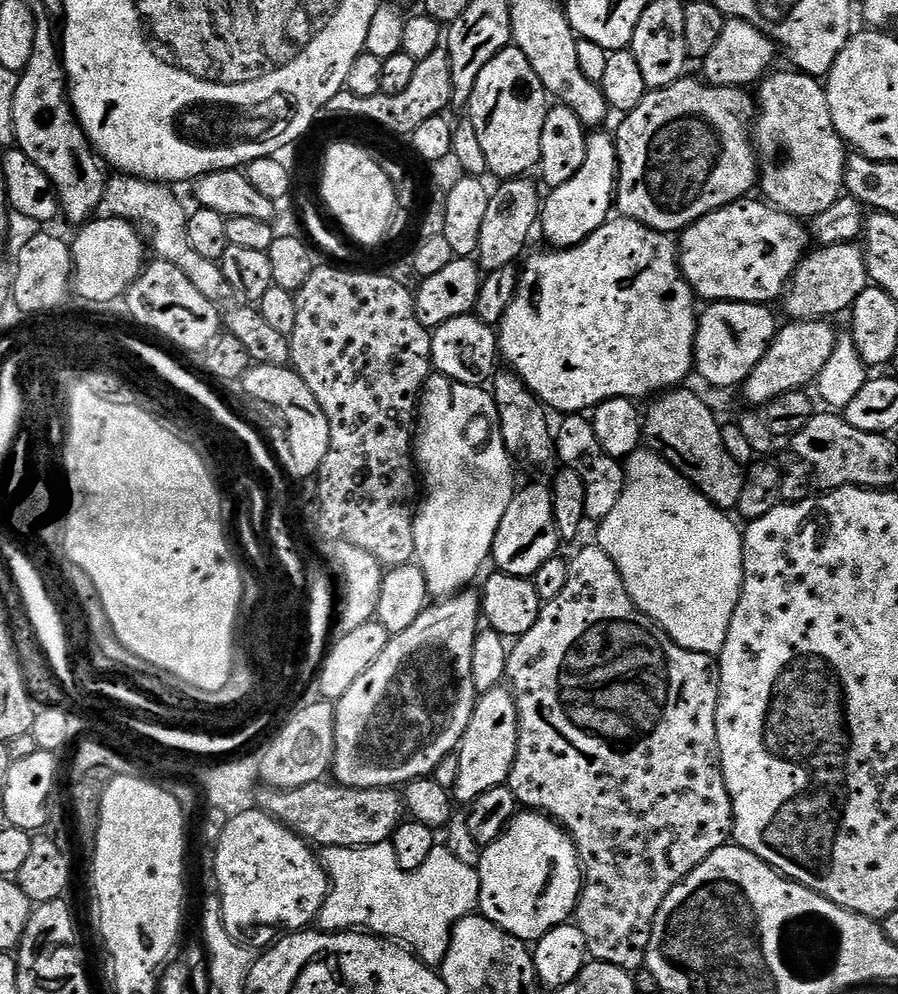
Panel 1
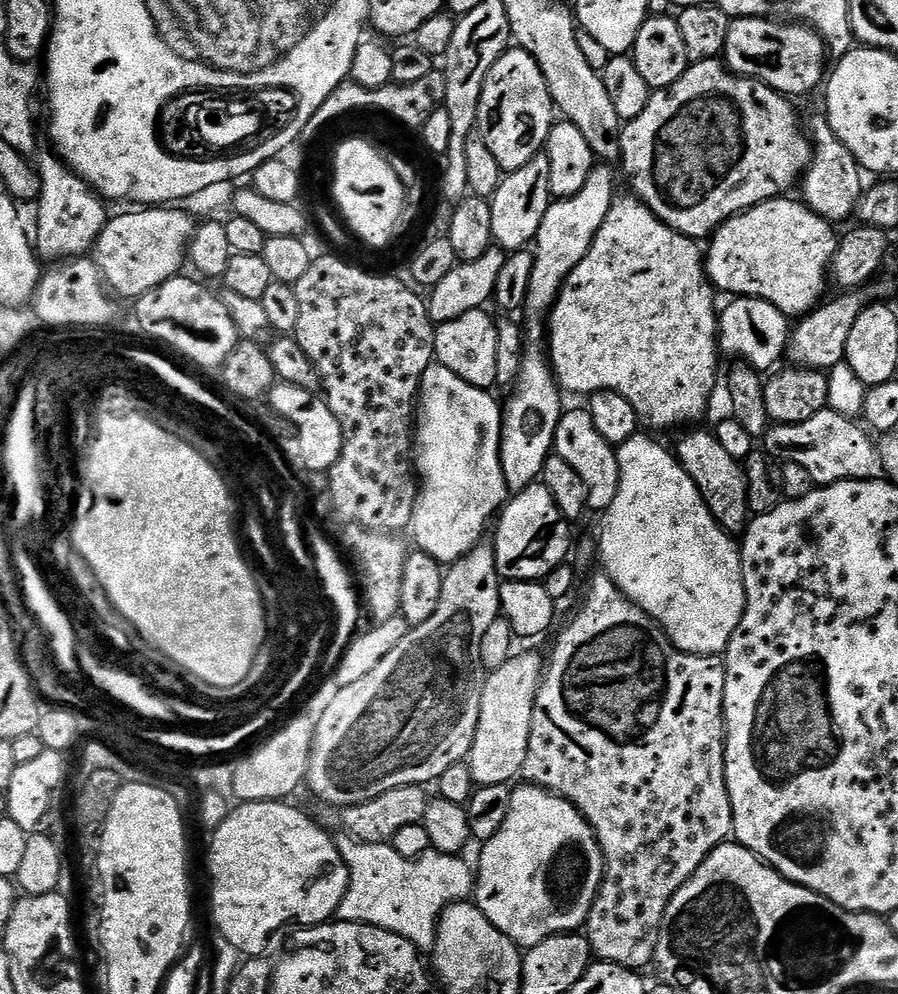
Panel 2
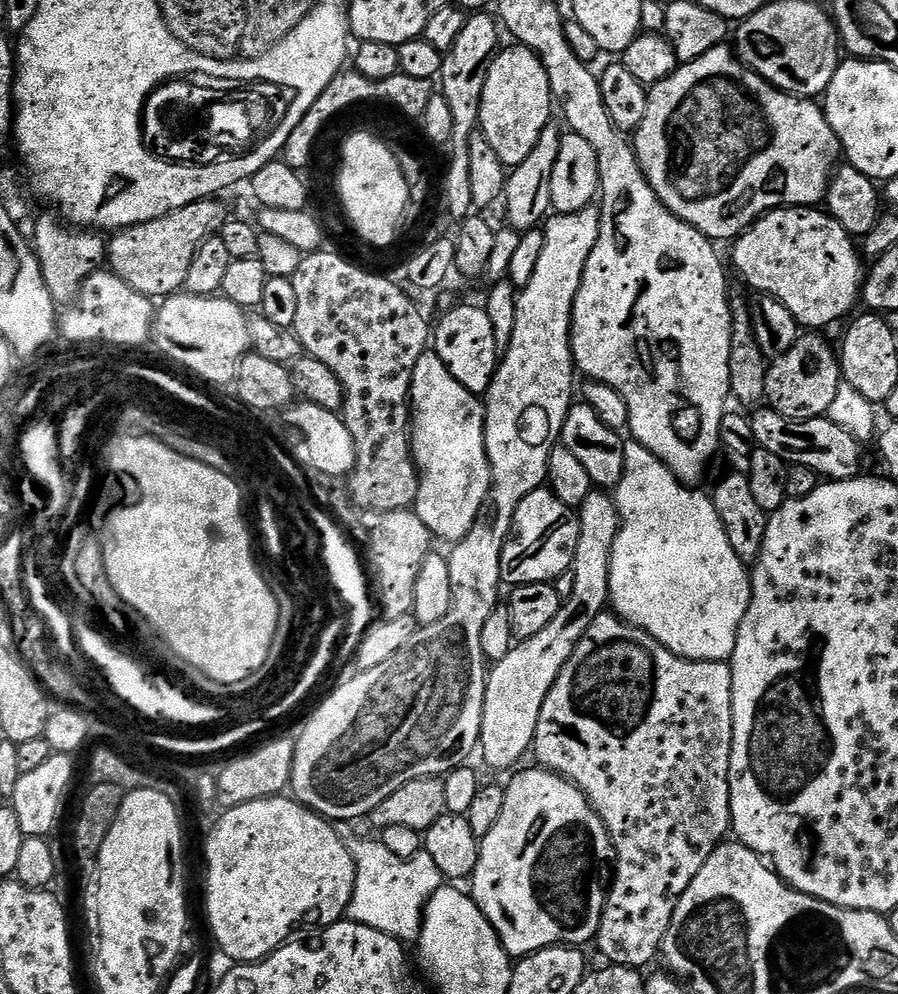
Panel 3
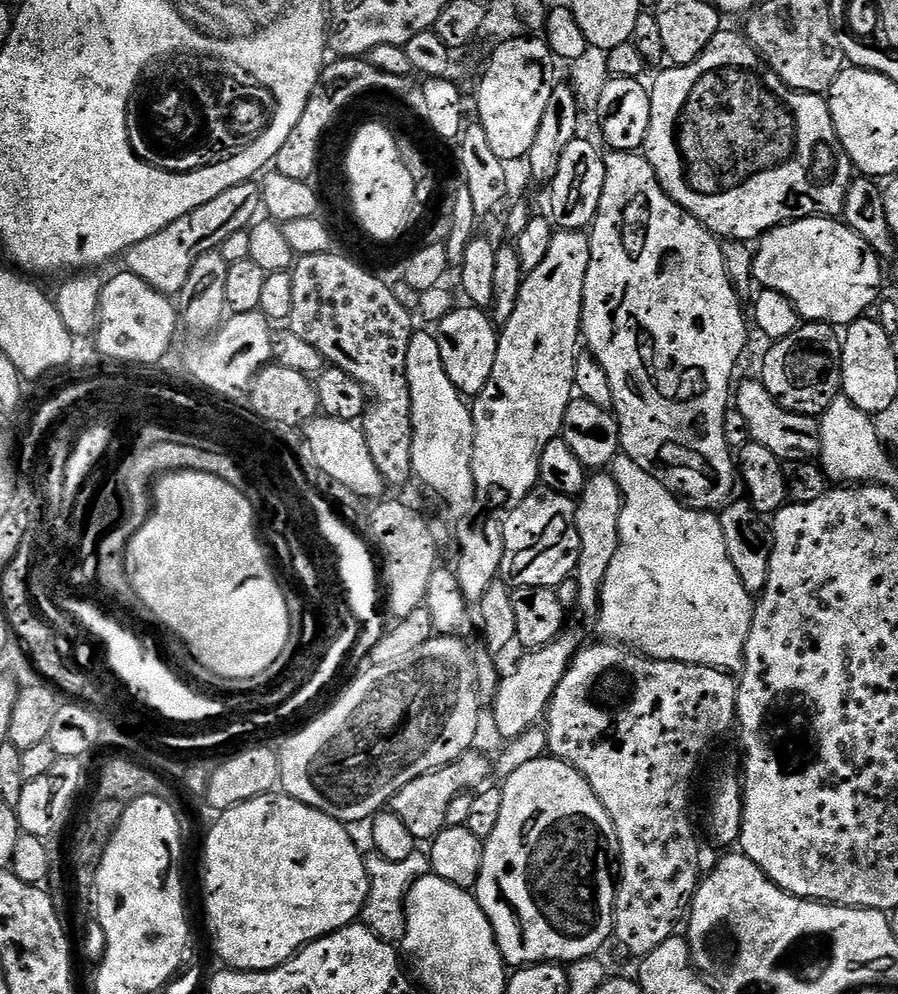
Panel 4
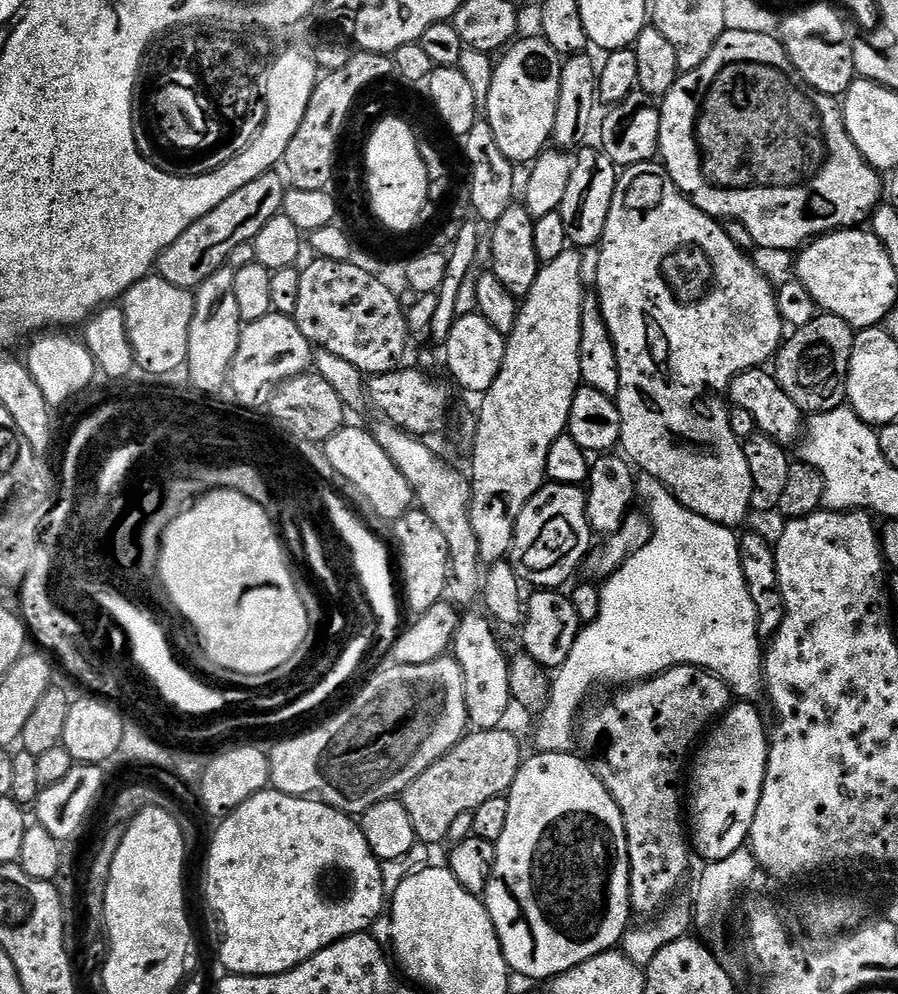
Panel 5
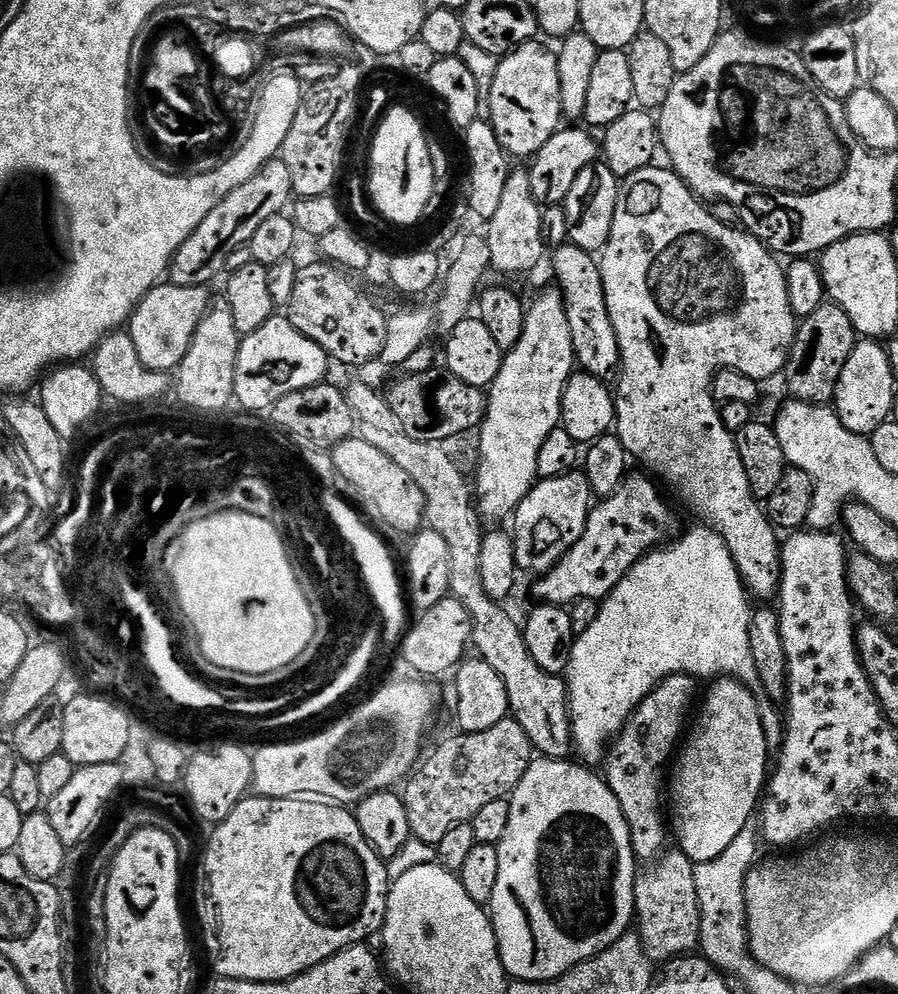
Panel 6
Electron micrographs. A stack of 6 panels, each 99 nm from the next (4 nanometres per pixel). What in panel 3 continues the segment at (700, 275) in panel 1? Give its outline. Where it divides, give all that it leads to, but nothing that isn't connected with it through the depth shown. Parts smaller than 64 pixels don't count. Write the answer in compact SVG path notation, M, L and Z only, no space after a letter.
M813 206L810 208L790 208L782 207L775 208L773 212L767 212L747 228L741 236L736 237L732 248L732 264L736 267L736 272L753 288L753 293L772 296L778 302L782 302L782 306L786 306L786 310L790 310L790 314L794 314L796 323L808 330L824 330L827 324L832 324L835 320L840 320L848 311L851 310L862 296L862 285L866 275L865 265L860 265L862 261L861 253L858 251L857 241L846 231L842 225L837 222L832 215L827 211L821 210L819 207Z

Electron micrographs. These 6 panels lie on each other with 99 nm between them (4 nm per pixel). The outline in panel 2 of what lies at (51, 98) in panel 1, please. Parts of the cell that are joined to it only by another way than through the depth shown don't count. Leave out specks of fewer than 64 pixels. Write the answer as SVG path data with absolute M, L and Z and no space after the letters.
M41 151L34 160L36 170L40 173L40 198L35 205L35 251L41 257L49 256L52 262L83 257L87 253L84 251L87 248L89 251L95 245L101 230L110 219L110 212L104 209L105 201L97 196L55 151L43 152Z

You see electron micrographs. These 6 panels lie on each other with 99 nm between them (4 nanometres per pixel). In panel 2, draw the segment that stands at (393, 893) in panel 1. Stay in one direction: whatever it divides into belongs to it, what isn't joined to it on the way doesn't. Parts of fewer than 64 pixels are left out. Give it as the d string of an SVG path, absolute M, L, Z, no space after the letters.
M344 834L336 840L336 849L348 868L348 889L340 903L339 919L345 924L373 924L390 930L406 938L421 953L431 953L436 944L436 927L440 925L440 915L449 904L467 901L474 892L474 868L464 858L451 856L445 852L429 850L416 860L402 858L392 848L391 843L361 844Z

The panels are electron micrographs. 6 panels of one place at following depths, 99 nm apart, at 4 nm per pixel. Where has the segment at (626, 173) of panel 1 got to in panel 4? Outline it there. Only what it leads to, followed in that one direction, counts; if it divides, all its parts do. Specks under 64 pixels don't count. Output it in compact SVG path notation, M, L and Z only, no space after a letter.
M721 30L714 34L710 46L694 62L679 66L668 66L668 69L650 84L652 105L650 106L650 130L646 134L642 152L648 157L650 166L666 194L678 206L682 206L690 215L703 224L713 236L725 241L756 242L779 224L791 224L793 220L805 220L815 216L836 218L843 213L848 191L854 179L852 159L846 154L838 134L834 130L828 101L819 92L800 92L789 88L774 74L774 70L758 55L747 35Z

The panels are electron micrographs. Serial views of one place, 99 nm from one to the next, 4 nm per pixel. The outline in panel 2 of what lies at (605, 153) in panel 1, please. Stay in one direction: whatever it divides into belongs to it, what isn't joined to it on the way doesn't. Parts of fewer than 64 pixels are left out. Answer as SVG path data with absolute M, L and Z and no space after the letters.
M593 167L592 173L586 178L586 184L578 190L578 194L553 199L546 210L546 218L542 218L542 226L538 230L534 241L534 255L532 257L534 270L530 274L530 290L526 294L526 302L524 303L524 308L529 316L528 328L526 327L528 345L523 349L521 370L510 392L512 397L509 398L508 404L506 400L506 403L503 405L502 423L500 425L500 461L502 462L504 477L508 483L508 491L512 494L520 492L524 488L529 488L530 485L537 483L541 479L546 458L554 448L556 427L562 415L562 407L560 408L562 389L557 384L555 376L552 375L552 366L545 349L541 347L546 340L546 324L544 319L546 314L551 313L553 304L555 304L556 299L560 296L560 287L563 286L564 279L572 273L574 266L582 258L586 258L586 254L590 250L590 246L594 242L594 238L598 234L602 222L606 222L606 214L610 214L610 206L617 195L618 189L616 189L615 184L612 182L612 172L608 168L611 167Z

